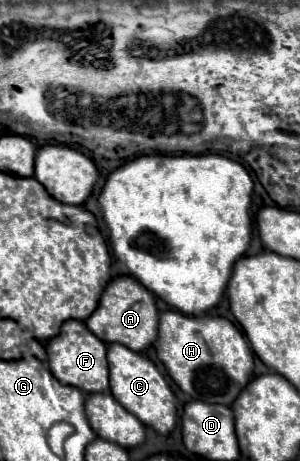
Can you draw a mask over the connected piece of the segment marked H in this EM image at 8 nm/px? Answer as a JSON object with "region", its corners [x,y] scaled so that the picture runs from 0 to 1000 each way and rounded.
{"region":[[[600,675],[533,683],[527,779],[553,796],[573,826],[647,870],[773,879],[800,844],[840,822],[847,774],[820,731],[747,688],[627,688]]]}

